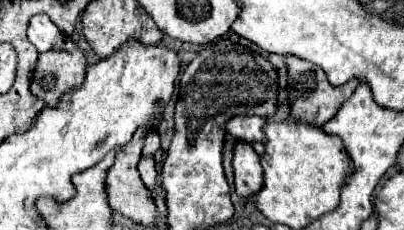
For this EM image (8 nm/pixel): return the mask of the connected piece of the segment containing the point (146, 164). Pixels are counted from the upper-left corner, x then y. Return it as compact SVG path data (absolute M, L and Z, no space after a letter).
M149 155L149 157L143 157L143 159L139 161L139 173L141 173L143 183L145 183L149 189L153 189L153 187L155 187L155 179L157 179L157 171L155 171L155 161L153 161L151 155Z

